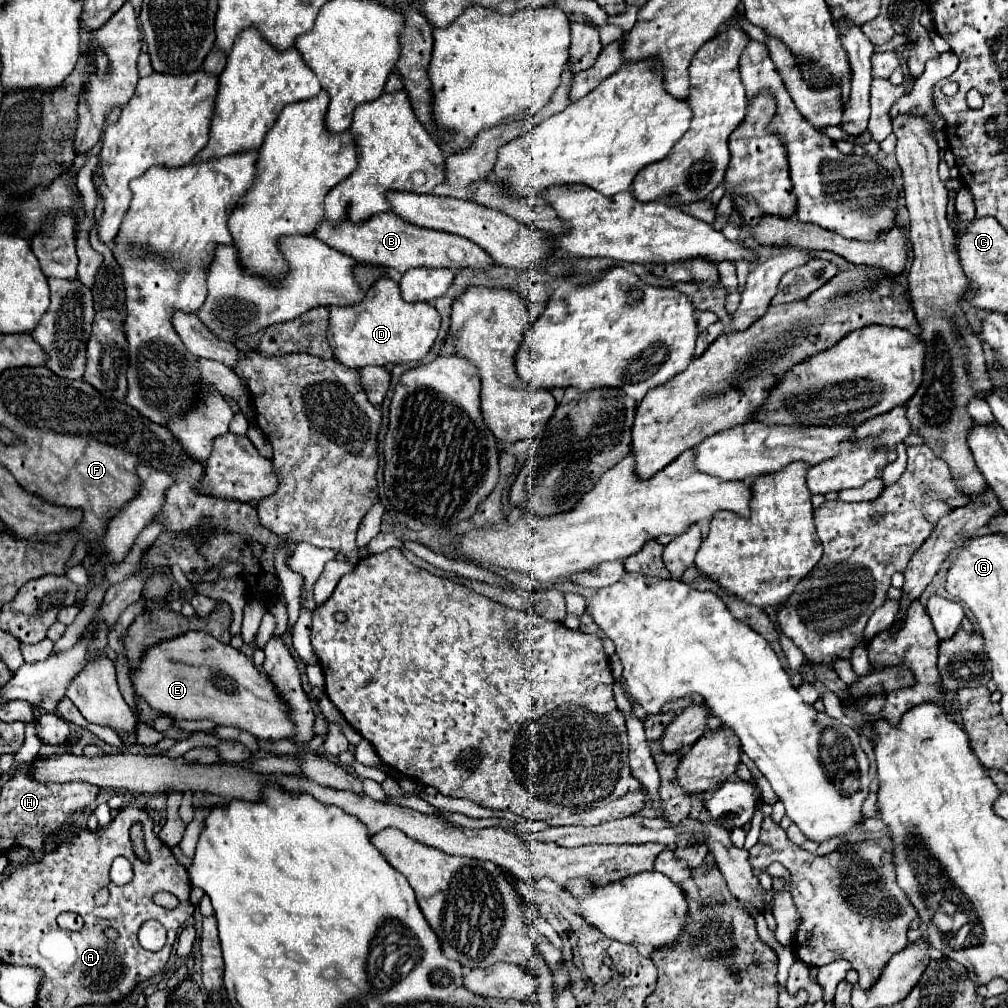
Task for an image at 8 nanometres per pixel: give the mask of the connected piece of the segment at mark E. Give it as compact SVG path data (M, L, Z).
M192 630L182 636L150 646L142 656L140 666L132 672L130 678L132 678L134 692L138 698L142 698L152 710L162 712L164 716L170 716L176 722L212 720L218 726L234 726L238 730L250 732L256 738L272 740L272 742L294 738L296 724L290 718L290 706L280 696L278 688L274 688L270 676L266 672L260 672L246 654L232 648L230 644L218 642L210 634Z

